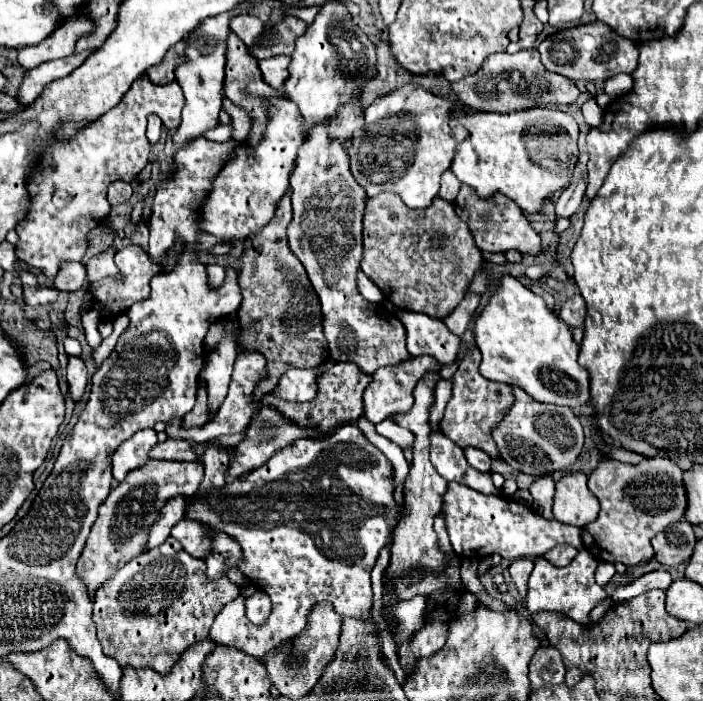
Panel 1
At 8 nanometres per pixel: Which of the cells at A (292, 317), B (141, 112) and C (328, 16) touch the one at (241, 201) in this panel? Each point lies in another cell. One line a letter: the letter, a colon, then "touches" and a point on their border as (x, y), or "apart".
A: touches (272, 217)
B: apart
C: touches (298, 111)

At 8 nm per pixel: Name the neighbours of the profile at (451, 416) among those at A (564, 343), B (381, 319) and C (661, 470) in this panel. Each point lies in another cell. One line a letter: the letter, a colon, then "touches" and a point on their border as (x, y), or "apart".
A: touches (482, 374)
B: apart
C: apart

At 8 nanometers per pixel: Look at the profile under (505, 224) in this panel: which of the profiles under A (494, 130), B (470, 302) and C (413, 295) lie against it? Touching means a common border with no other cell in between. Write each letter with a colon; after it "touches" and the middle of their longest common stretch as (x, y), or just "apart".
A: touches (493, 195)
B: apart
C: touches (468, 228)

